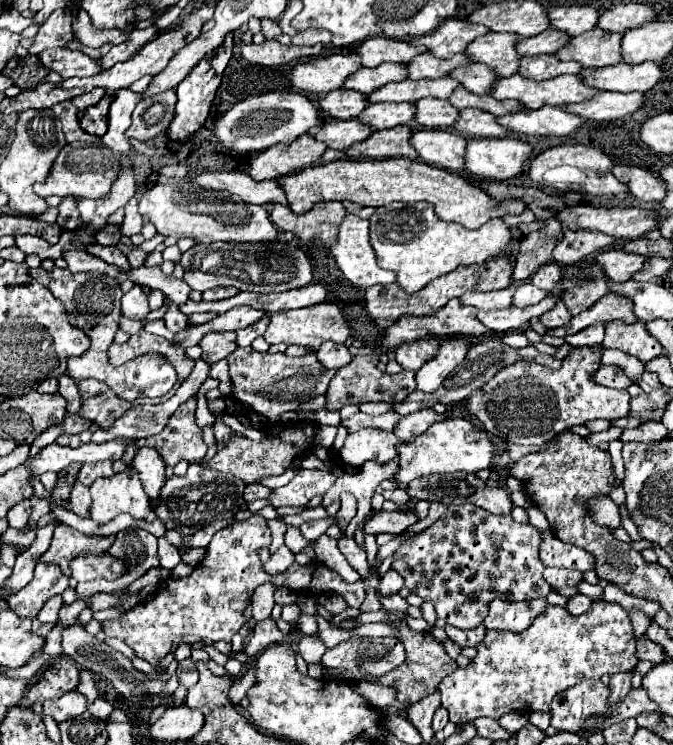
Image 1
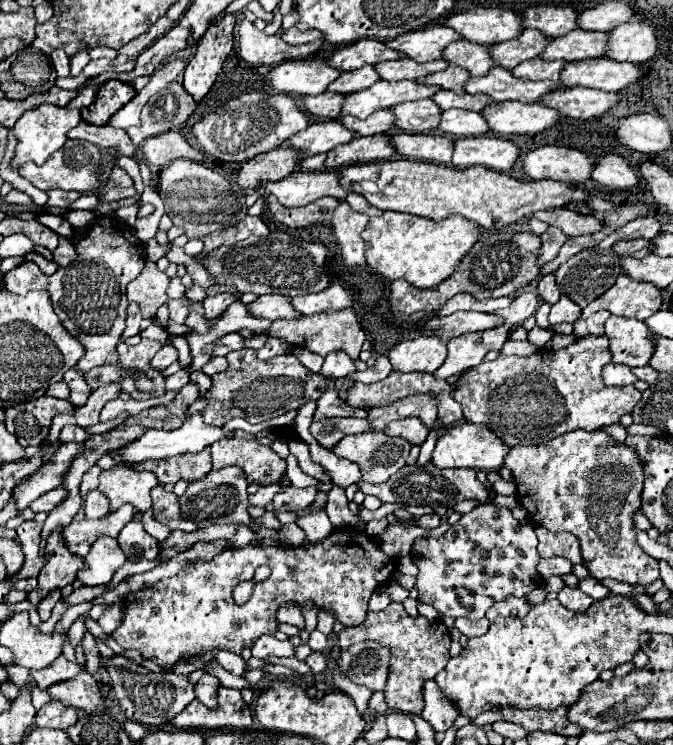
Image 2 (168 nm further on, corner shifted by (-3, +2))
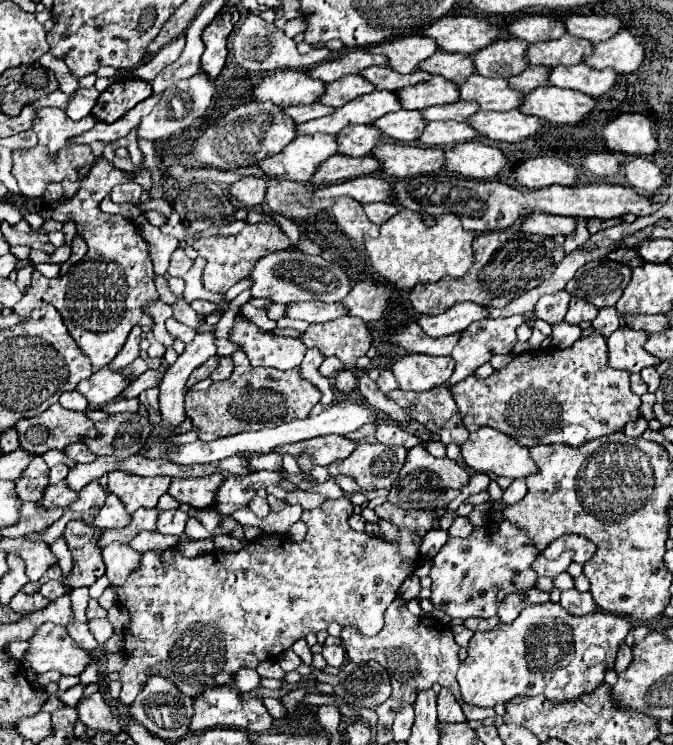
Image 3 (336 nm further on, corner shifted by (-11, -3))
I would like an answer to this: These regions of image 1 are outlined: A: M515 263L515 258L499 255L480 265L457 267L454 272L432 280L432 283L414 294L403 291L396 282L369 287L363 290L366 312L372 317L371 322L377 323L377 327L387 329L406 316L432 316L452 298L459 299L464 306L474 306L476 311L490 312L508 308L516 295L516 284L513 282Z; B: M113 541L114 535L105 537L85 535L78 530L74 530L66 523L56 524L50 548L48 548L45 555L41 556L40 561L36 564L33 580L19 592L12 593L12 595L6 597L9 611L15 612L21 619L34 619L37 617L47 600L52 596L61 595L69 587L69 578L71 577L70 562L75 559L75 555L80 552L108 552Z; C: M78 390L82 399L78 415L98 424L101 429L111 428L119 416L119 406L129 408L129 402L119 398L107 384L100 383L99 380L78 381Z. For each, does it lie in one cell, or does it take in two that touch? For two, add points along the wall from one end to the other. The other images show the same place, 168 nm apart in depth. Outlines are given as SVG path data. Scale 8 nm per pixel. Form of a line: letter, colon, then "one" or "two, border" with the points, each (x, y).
A: two, border (513, 283), (493, 291), (467, 290), (457, 298)
B: two, border (39, 562), (54, 563), (69, 577)
C: one

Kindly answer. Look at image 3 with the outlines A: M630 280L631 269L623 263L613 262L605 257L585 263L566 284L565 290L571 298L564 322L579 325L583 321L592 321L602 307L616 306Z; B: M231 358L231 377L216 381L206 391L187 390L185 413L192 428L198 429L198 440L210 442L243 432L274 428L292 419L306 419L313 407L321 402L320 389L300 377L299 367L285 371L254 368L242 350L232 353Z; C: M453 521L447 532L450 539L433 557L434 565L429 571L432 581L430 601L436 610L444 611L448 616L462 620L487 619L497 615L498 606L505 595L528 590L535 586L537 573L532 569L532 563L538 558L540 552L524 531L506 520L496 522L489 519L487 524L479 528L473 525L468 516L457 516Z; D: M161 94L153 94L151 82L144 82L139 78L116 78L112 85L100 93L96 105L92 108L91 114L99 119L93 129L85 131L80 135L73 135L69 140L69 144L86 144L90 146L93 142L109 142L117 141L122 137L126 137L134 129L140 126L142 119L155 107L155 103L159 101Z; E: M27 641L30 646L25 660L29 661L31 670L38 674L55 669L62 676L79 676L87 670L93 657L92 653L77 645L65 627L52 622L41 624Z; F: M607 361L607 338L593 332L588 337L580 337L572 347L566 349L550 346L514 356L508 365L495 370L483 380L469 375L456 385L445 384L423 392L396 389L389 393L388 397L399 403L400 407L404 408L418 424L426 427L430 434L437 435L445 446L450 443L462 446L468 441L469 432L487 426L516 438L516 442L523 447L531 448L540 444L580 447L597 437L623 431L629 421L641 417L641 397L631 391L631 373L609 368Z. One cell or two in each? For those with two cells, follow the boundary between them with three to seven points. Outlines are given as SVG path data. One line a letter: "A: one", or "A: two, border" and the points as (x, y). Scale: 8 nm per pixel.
A: two, border (571, 297), (583, 298), (598, 310)
B: one
C: two, border (477, 528), (466, 538), (450, 538)
D: two, border (153, 94), (140, 100), (115, 120), (99, 120)
E: one
F: two, border (449, 385), (449, 391), (455, 402), (459, 419), (468, 432)

